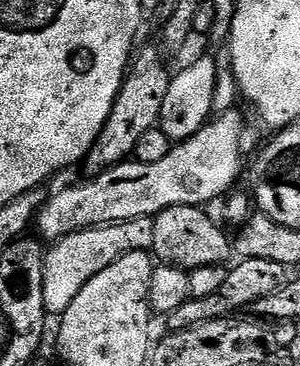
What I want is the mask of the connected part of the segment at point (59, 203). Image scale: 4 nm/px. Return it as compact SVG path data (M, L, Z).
M239 111L218 115L193 137L176 142L161 161L119 163L100 175L84 178L84 183L75 183L56 195L48 194L39 208L38 234L44 240L58 241L90 227L150 219L166 207L203 207L221 198L243 169L243 154L251 143L251 131Z

